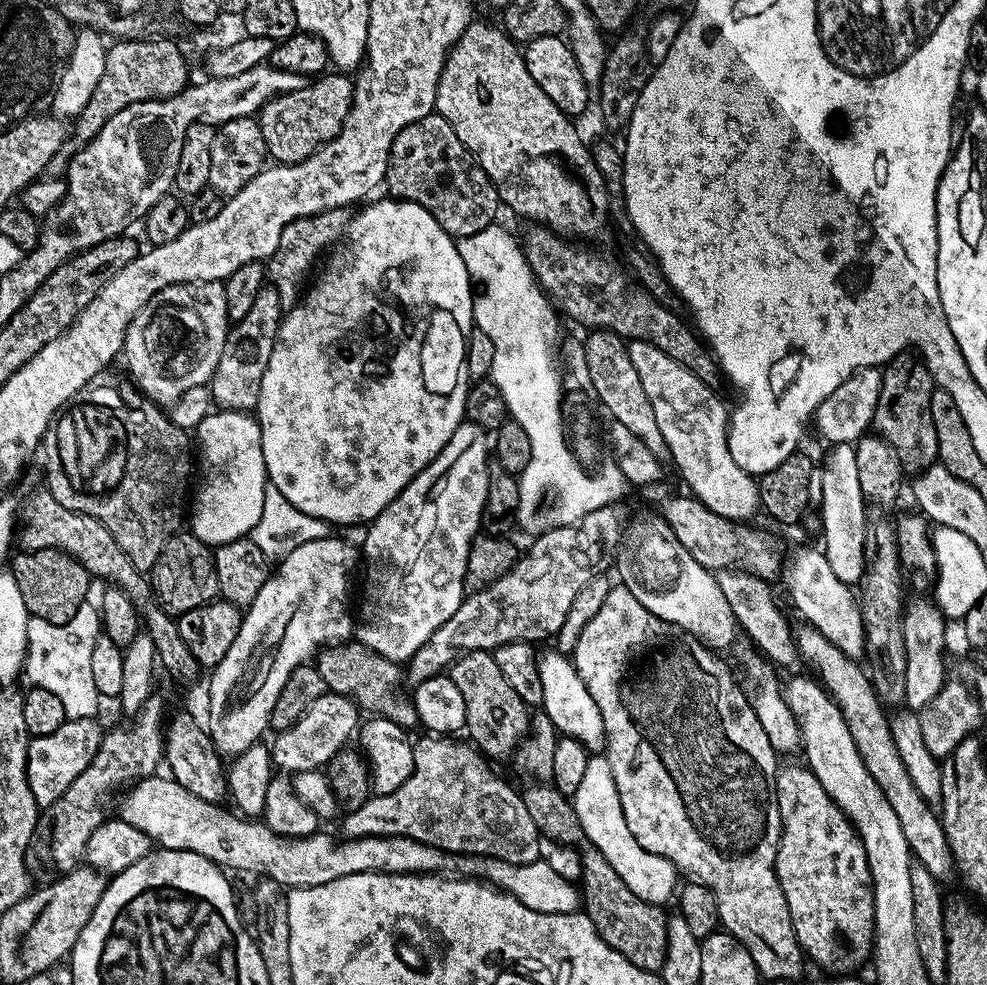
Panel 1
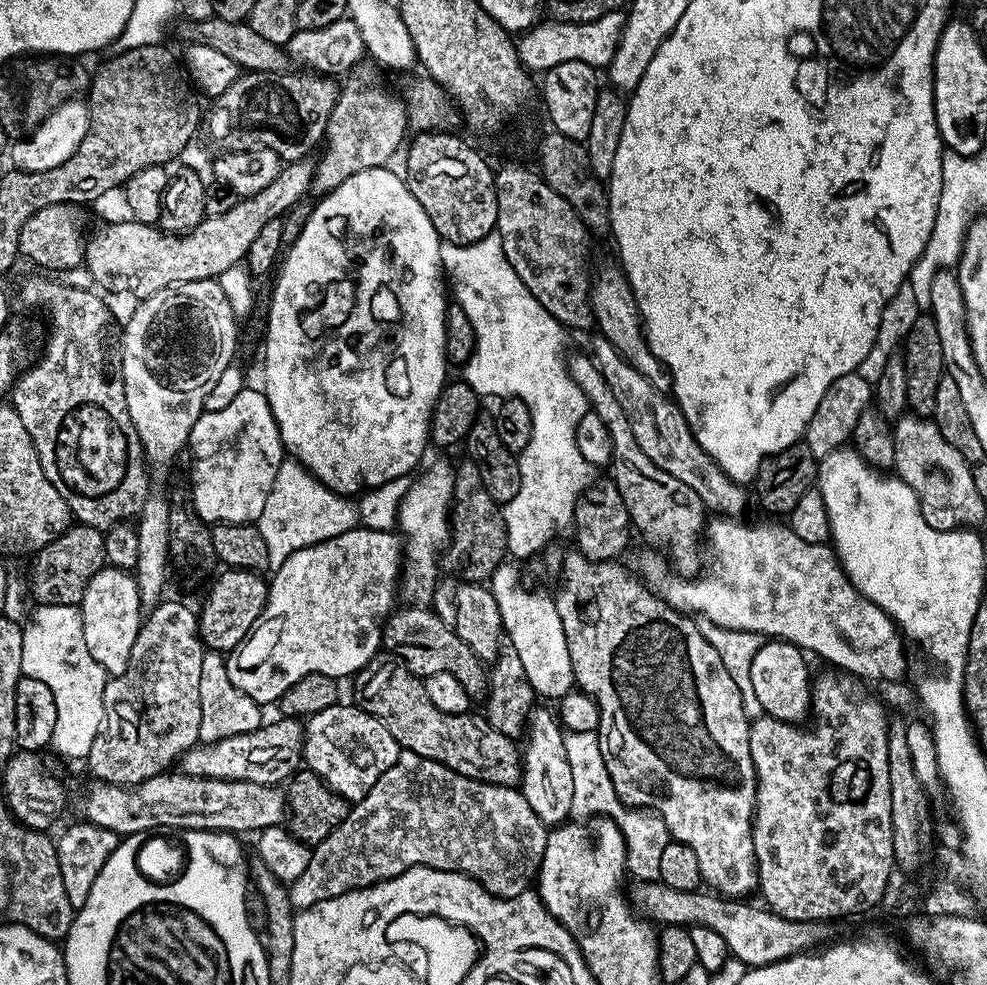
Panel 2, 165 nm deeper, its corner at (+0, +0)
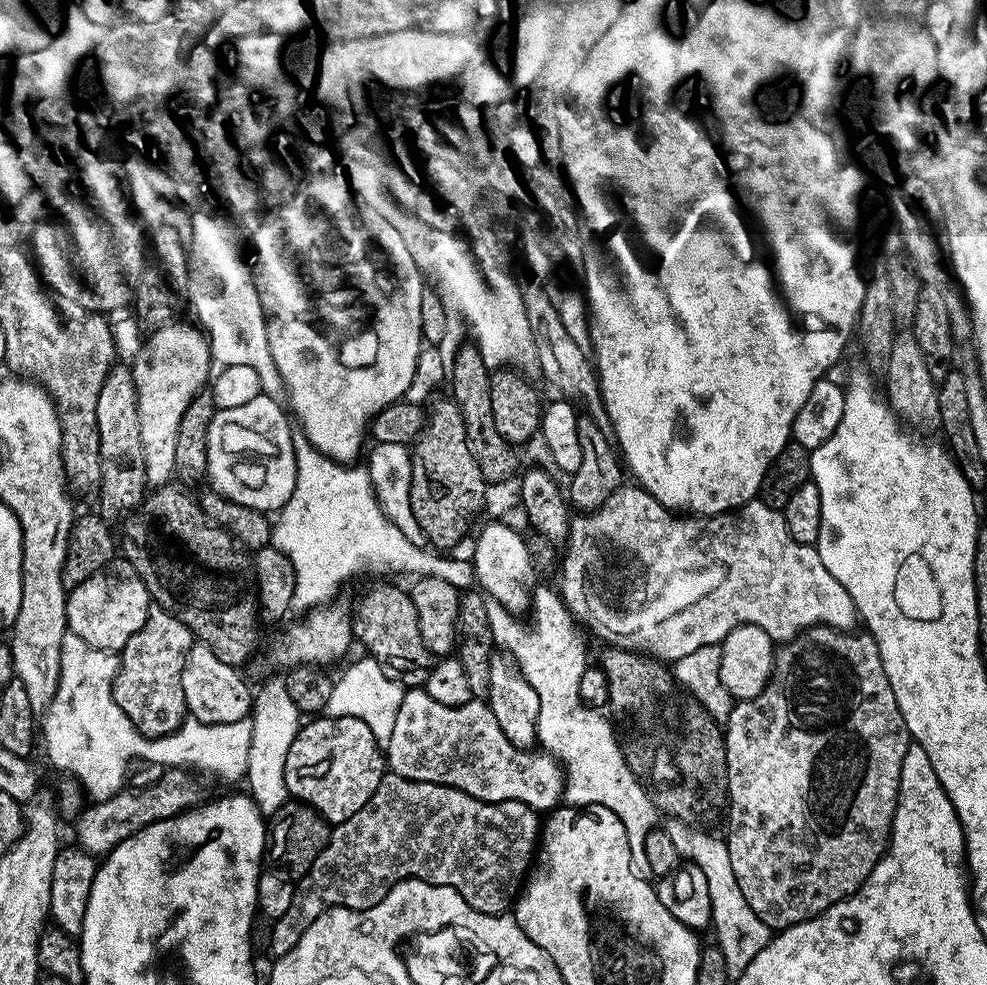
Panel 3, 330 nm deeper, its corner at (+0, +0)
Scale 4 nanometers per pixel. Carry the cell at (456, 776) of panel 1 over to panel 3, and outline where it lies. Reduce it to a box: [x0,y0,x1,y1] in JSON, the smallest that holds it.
[268,774,542,957]

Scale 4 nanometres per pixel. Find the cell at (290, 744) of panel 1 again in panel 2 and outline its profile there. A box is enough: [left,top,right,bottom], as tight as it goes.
[182,718,304,786]

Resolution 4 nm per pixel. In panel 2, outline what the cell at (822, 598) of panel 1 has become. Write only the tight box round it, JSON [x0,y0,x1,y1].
[590,336,750,518]

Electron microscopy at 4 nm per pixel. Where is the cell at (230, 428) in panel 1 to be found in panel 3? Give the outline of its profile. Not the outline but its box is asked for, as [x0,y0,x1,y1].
[207,394,296,514]

